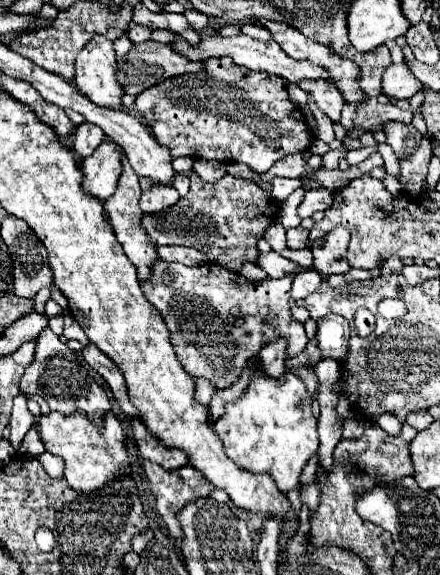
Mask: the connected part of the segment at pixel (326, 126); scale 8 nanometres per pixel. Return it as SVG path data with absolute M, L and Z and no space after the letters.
M312 99L308 101L308 107L310 107L312 117L314 117L314 121L316 121L316 131L318 131L316 137L322 139L324 143L334 141L334 123L330 121L330 117L326 117L326 113L322 113L322 111L314 105Z

